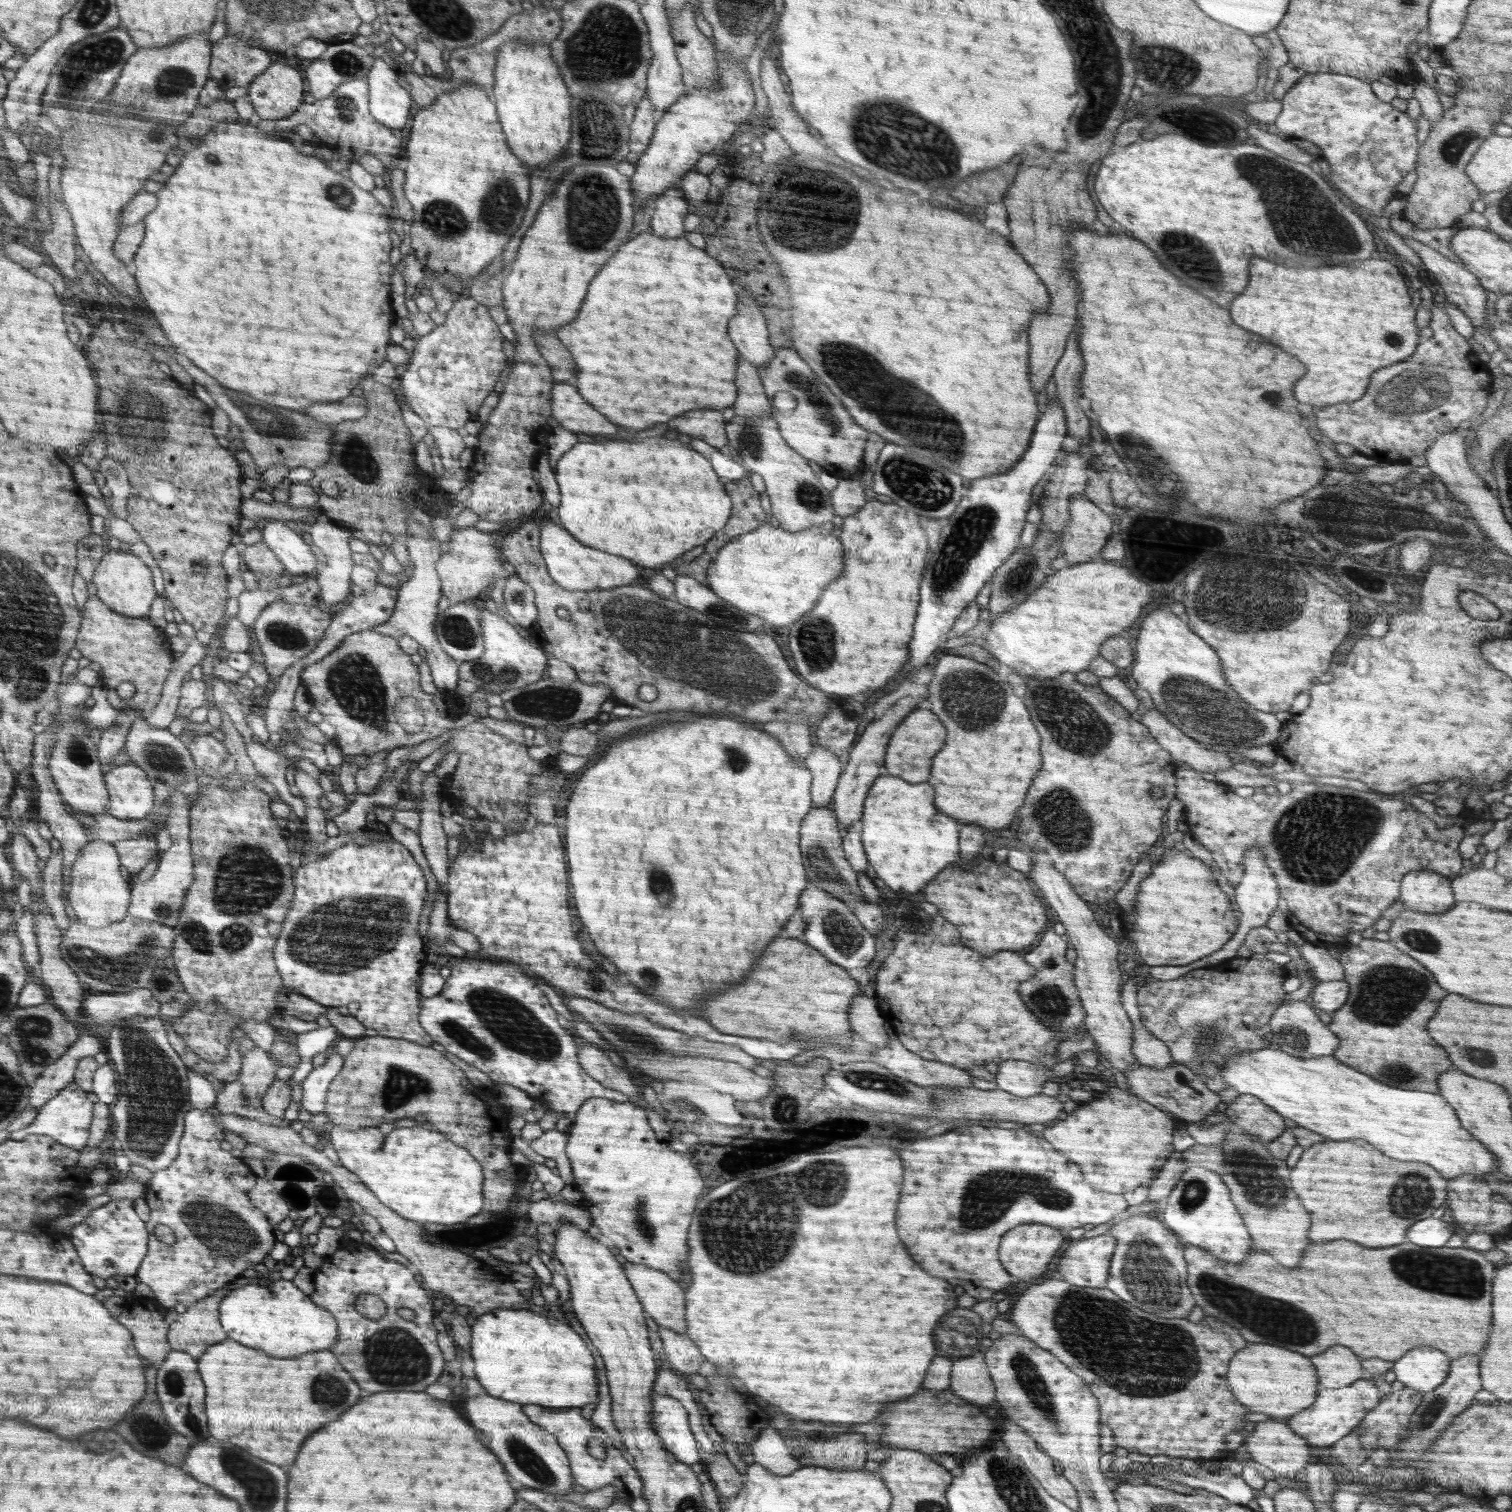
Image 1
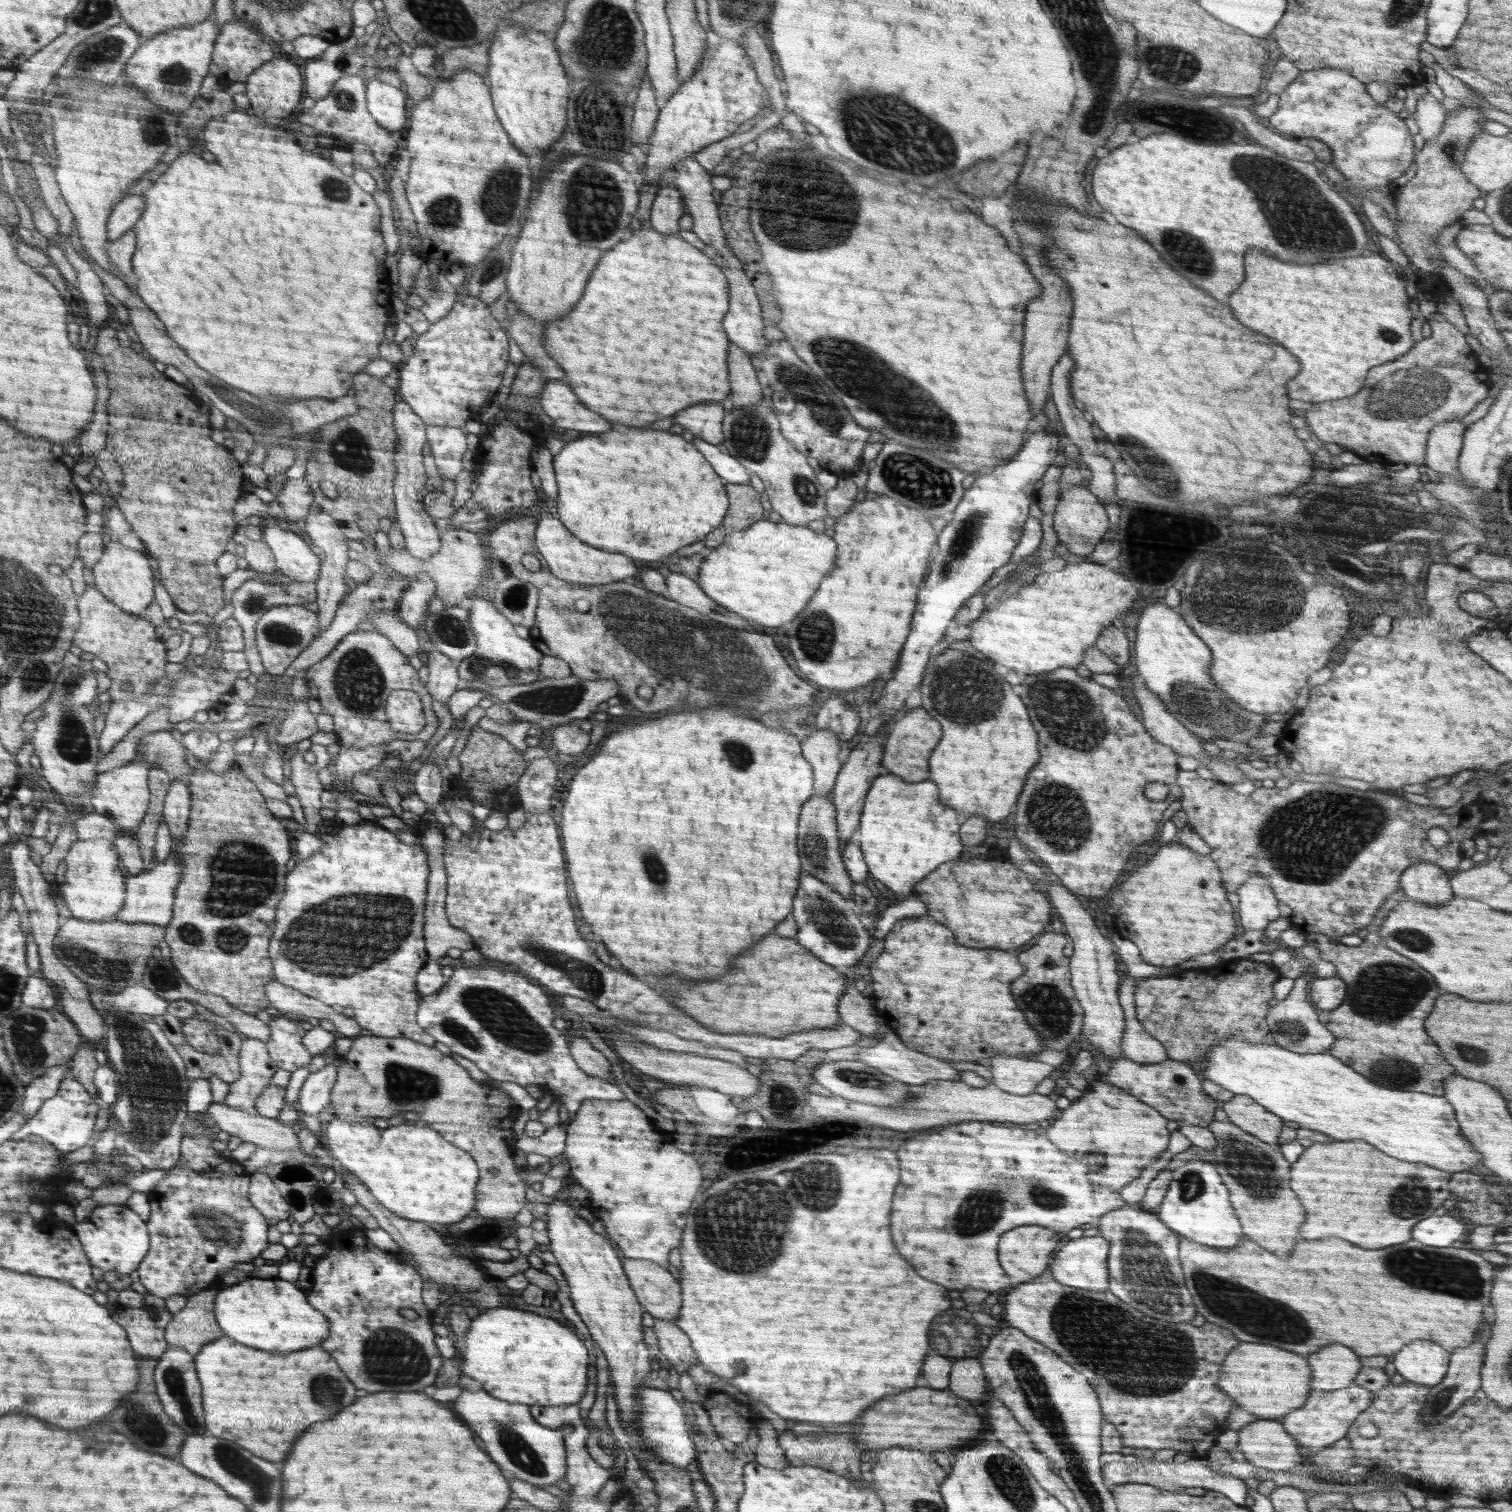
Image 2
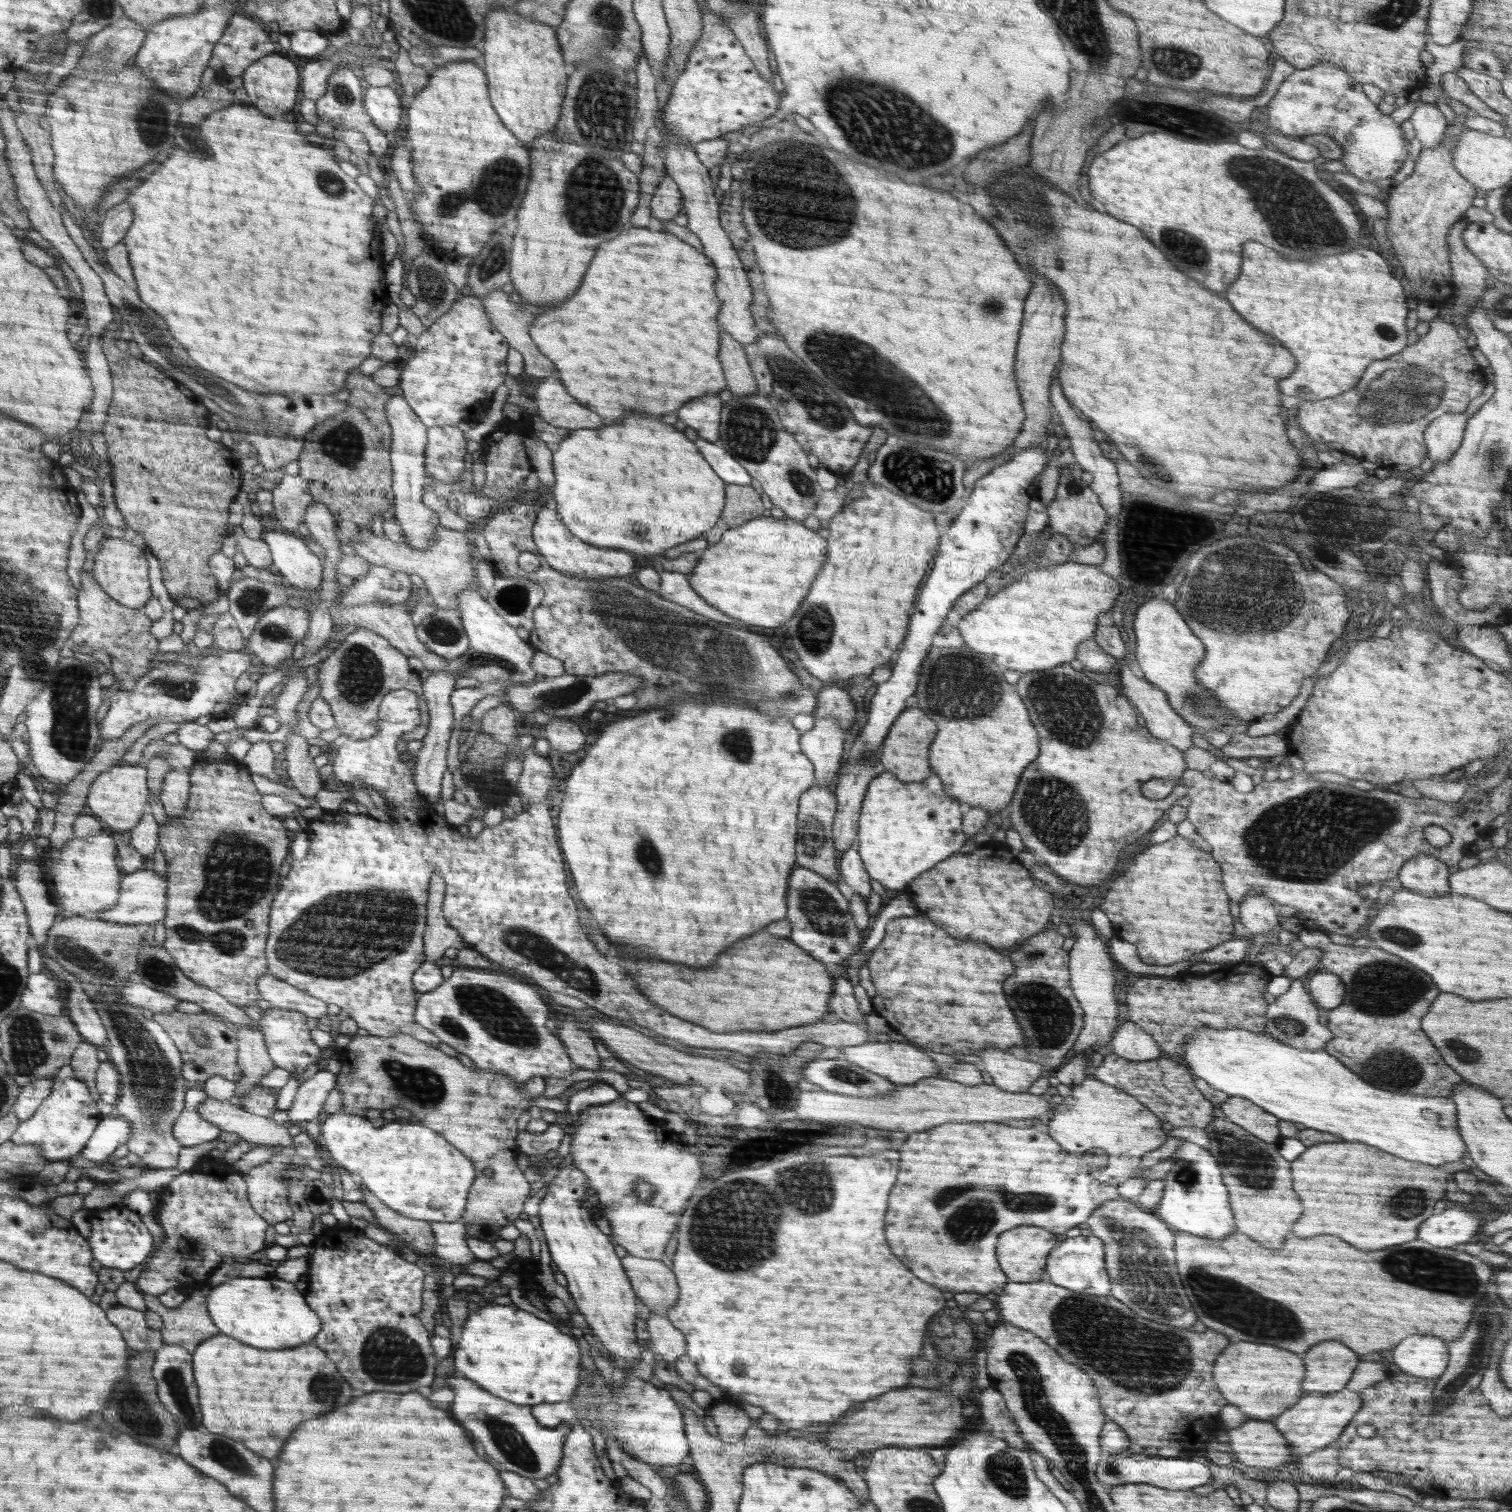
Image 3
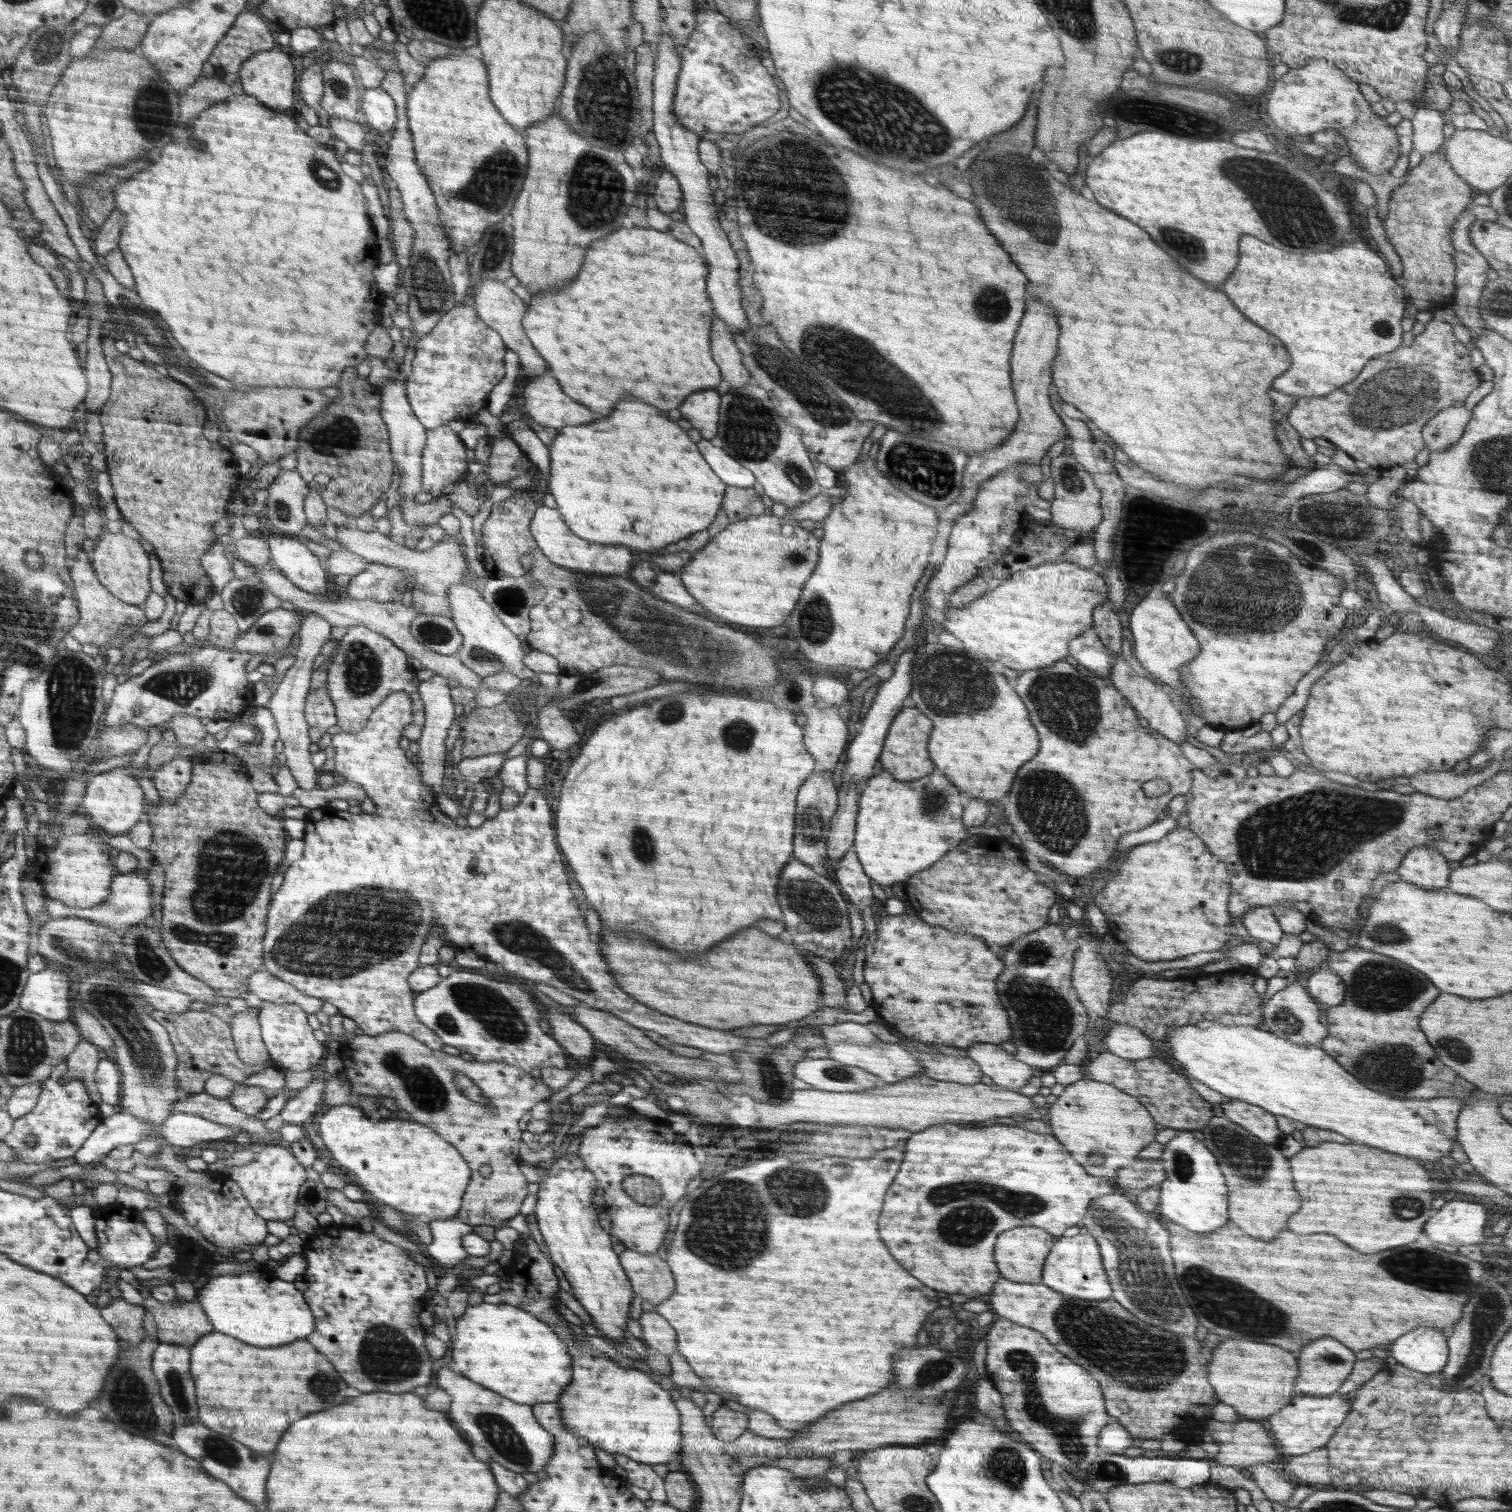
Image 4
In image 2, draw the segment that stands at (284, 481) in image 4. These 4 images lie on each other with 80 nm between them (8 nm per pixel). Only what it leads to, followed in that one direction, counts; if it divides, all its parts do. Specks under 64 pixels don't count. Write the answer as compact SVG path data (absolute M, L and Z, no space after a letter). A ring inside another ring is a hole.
M290 478L286 481L281 493L276 496L276 501L284 511L283 518L287 524L295 526L303 516L308 515L308 510L315 501L315 496L309 482L303 479Z

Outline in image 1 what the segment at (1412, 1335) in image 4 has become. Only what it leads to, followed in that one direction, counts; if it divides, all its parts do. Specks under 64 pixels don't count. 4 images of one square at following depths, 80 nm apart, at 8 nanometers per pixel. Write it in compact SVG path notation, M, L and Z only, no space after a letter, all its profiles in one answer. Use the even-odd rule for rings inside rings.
M1416 1348L1398 1359L1390 1378L1399 1380L1408 1388L1430 1392L1438 1388L1448 1376L1451 1359L1437 1348Z

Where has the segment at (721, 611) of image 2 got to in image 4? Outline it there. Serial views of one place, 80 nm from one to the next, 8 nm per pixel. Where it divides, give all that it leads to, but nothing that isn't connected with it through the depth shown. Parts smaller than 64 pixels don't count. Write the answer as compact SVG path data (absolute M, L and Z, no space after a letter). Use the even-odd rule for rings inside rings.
M660 573L656 584L652 586L652 593L658 594L658 598L666 598L665 602L674 602L686 610L694 610L696 614L706 614L706 610L688 594L688 590L684 588L682 580L674 574Z

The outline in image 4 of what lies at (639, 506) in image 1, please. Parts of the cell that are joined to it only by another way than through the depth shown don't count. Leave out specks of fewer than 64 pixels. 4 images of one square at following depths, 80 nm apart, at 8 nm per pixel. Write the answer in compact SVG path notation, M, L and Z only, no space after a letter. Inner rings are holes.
M640 400L622 402L614 414L590 426L570 426L560 430L549 454L549 493L556 498L562 518L570 522L570 530L591 543L622 542L624 546L644 552L660 550L668 542L678 542L694 532L706 530L720 510L727 487L704 462L686 432L662 416L660 410Z

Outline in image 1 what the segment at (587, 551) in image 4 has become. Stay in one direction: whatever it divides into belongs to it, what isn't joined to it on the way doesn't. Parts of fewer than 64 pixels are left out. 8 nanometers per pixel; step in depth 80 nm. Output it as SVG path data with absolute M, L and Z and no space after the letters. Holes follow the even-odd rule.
M548 520L548 524L543 524L541 549L549 575L558 586L566 590L608 590L615 586L630 585L638 576L638 570L630 560L586 546L568 530L560 528L560 525L551 520Z

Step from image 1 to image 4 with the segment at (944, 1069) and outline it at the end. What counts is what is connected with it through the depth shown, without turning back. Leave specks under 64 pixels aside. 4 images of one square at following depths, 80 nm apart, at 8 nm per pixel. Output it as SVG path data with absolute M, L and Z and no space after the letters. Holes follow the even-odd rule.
M878 1041L873 1045L854 1044L850 1042L832 1042L824 1048L830 1049L830 1059L842 1062L848 1066L863 1068L876 1076L879 1076L884 1084L894 1084L910 1078L915 1074L923 1072L921 1060L916 1058L910 1051L907 1051L902 1043L884 1043Z

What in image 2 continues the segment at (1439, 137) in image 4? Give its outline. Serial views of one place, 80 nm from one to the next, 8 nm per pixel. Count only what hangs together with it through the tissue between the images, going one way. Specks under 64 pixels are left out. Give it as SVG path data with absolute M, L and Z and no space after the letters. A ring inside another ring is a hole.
M1425 93L1418 98L1414 120L1418 127L1418 134L1426 141L1438 136L1442 132L1442 123L1446 120L1447 112L1430 93Z

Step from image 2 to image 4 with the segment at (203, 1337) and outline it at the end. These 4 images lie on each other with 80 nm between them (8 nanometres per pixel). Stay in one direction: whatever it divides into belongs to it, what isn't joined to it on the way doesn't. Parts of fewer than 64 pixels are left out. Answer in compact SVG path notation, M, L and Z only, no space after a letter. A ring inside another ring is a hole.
M147 1294L143 1307L154 1315L157 1339L160 1343L192 1348L204 1334L214 1330L204 1314L201 1302L196 1297L191 1302L179 1301L166 1304Z

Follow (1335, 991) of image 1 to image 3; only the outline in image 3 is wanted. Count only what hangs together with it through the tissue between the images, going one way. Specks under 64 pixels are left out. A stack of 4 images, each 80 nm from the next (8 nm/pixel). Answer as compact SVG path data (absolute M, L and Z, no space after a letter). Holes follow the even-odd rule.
M1318 969L1308 980L1308 992L1319 1008L1333 1009L1342 1004L1345 986L1334 973Z

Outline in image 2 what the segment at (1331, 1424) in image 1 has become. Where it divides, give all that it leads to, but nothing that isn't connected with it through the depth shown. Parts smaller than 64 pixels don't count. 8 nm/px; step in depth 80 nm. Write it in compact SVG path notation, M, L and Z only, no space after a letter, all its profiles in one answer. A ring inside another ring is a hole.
M1355 1384L1340 1390L1314 1391L1302 1408L1294 1410L1286 1418L1282 1417L1280 1422L1285 1426L1286 1432L1299 1442L1305 1453L1316 1453L1344 1438L1356 1417L1364 1412L1372 1404L1372 1401L1371 1392Z

